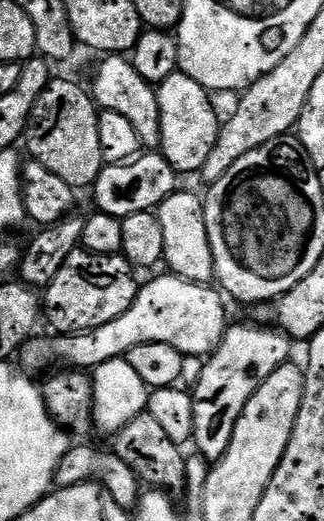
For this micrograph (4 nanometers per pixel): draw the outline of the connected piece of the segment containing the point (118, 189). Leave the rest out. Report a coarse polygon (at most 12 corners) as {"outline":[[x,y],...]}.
{"outline":[[162,153],[103,166],[94,206],[121,220],[155,211],[179,179]]}

